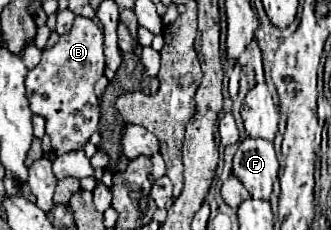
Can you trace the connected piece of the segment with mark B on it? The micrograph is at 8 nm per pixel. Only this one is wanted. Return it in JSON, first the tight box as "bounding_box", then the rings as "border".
{"bounding_box":[26,16,104,154],"border":[[[76,16],[72,30],[62,34],[52,48],[42,50],[40,64],[26,76],[30,110],[46,118],[46,132],[52,138],[54,154],[82,148],[98,130],[100,108],[94,94],[94,84],[104,74],[102,42],[102,30],[90,18]]]}

